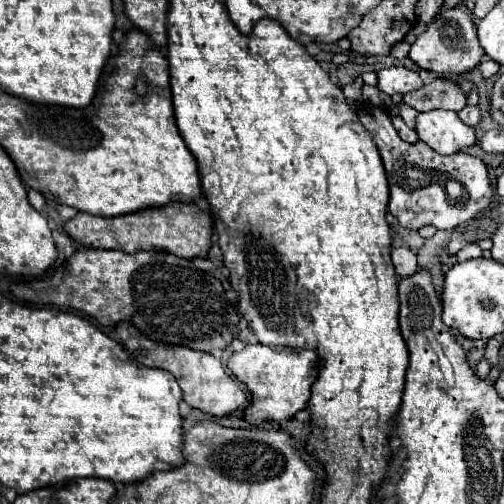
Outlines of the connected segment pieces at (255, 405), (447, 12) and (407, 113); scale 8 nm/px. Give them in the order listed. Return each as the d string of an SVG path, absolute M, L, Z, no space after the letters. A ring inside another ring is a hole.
M263 343L245 345L243 351L233 353L229 359L229 369L233 375L247 385L253 395L251 405L245 411L247 421L259 425L263 421L285 421L291 419L297 411L305 409L311 397L311 387L317 381L313 373L317 355L315 351L305 349L273 349Z
M459 7L443 9L443 13L435 15L425 25L425 31L415 39L415 43L411 45L411 53L409 53L409 57L421 69L435 71L441 77L451 77L451 75L457 75L457 73L463 73L463 71L469 71L469 69L477 67L483 55L485 55L485 51L483 51L483 47L477 39L473 21Z
M403 101L397 105L397 109L399 109L399 115L403 117L403 121L407 121L407 125L409 125L411 129L415 129L413 121L415 121L415 117L417 117L417 111L415 111L413 107L409 107L407 103L403 103Z

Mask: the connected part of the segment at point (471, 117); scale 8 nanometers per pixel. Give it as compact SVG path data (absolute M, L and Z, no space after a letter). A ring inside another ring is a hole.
M465 105L457 115L459 115L461 121L465 121L467 125L475 127L475 125L479 125L479 121L481 121L481 117L483 117L483 109L481 109L479 105Z

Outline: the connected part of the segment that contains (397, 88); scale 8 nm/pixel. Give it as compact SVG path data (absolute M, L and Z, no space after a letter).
M385 67L377 71L377 87L387 93L409 93L413 89L419 89L423 85L419 73L407 69L407 67Z

